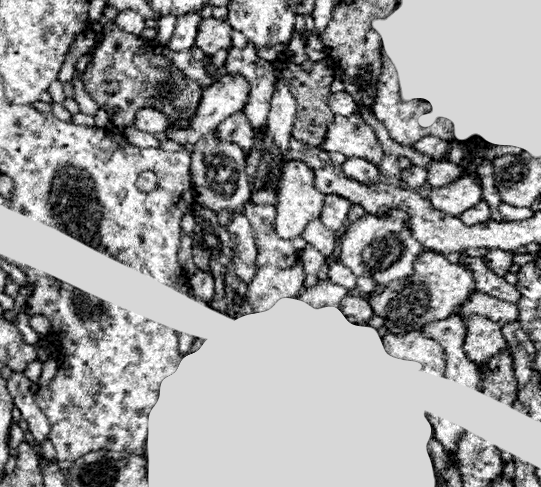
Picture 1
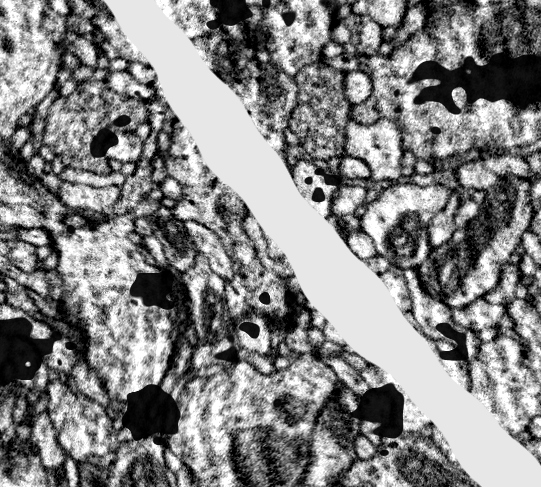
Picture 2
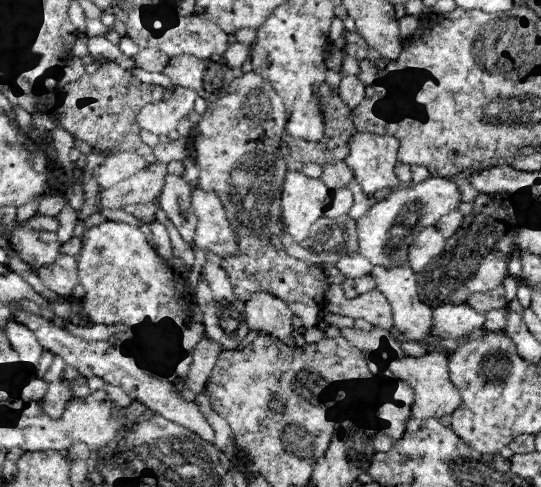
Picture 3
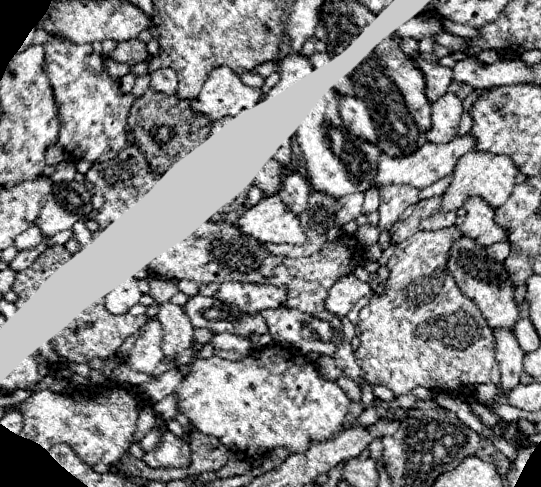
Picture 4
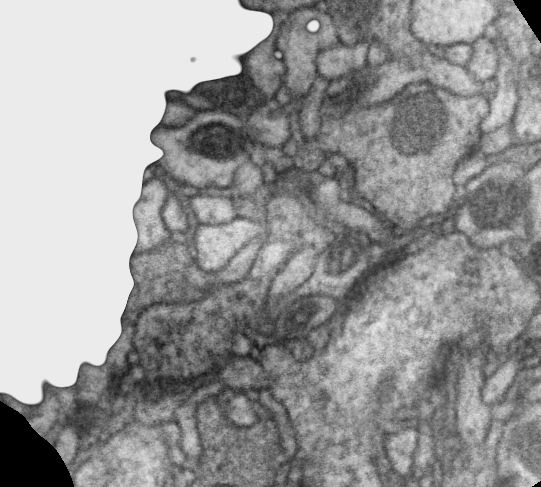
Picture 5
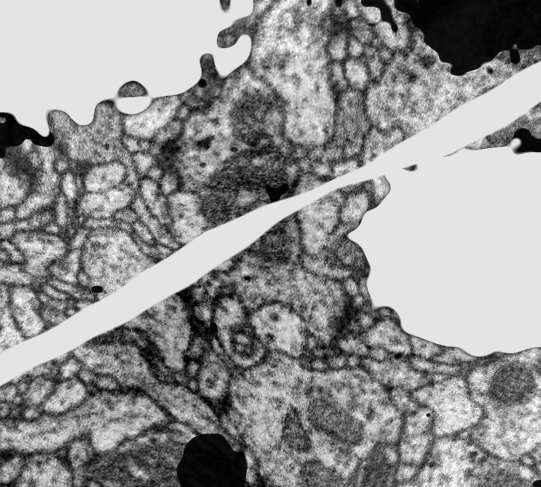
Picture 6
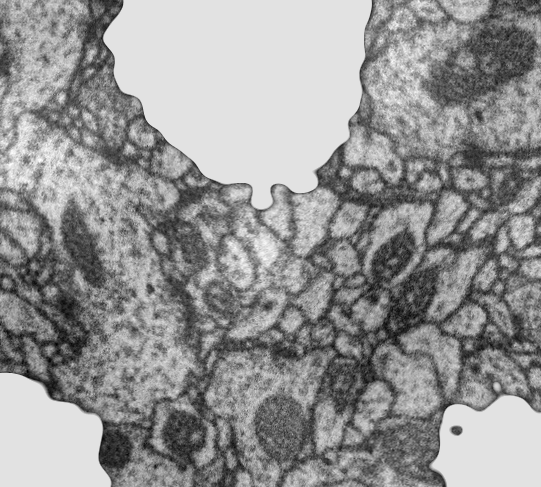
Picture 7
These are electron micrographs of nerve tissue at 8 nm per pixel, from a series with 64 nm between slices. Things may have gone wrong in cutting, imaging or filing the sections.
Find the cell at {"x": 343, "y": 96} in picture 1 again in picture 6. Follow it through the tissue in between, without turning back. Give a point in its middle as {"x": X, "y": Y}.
{"x": 356, "y": 71}

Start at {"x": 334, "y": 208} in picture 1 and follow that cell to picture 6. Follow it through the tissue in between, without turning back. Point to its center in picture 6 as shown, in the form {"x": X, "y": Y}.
{"x": 358, "y": 207}

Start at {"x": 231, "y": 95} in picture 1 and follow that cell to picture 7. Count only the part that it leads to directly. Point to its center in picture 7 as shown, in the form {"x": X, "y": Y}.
{"x": 172, "y": 159}

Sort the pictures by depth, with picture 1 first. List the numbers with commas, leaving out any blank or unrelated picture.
1, 7, 5, 2, 4, 3, 6

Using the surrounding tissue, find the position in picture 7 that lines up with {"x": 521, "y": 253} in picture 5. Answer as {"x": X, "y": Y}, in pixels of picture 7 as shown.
{"x": 130, "y": 433}

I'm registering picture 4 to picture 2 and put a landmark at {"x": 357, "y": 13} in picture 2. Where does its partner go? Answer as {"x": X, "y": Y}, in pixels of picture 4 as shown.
{"x": 110, "y": 49}

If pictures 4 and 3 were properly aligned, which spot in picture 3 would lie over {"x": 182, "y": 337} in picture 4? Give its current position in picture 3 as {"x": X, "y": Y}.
{"x": 144, "y": 193}

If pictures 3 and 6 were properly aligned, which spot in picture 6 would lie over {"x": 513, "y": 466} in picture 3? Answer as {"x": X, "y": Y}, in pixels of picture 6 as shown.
{"x": 534, "y": 474}

